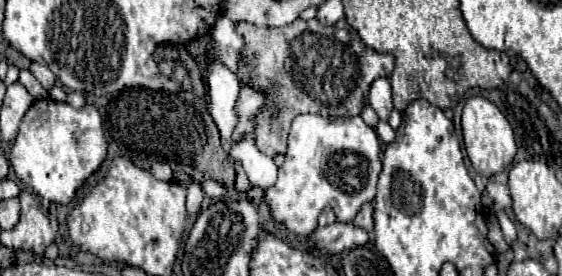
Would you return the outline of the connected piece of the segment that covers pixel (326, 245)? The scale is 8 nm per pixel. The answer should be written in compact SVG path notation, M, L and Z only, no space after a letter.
M334 222L324 228L314 230L314 242L322 252L334 254L342 250L352 250L364 246L368 242L368 232L364 228L354 226L352 222Z

